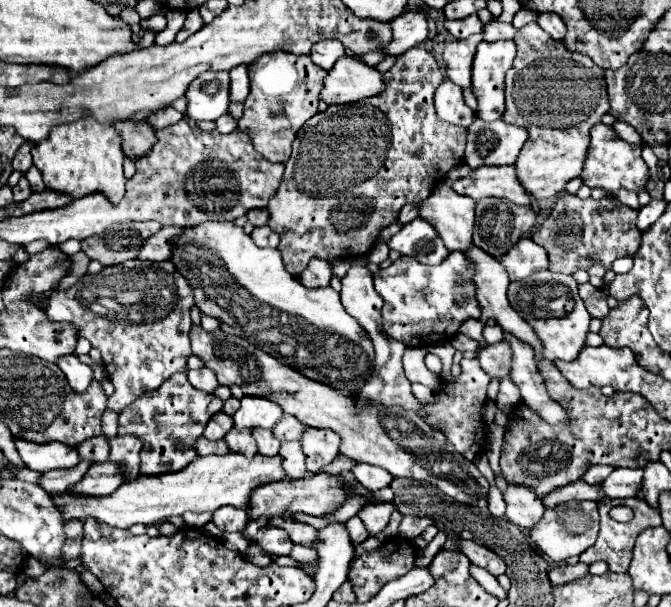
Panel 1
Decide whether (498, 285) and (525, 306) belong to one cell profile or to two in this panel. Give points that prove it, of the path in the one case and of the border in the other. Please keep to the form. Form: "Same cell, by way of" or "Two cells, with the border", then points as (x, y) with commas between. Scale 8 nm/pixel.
Two cells, with the border (511, 281), (507, 293), (508, 300), (512, 308), (530, 324), (533, 331), (538, 335), (538, 338), (544, 345), (543, 355), (545, 359)

